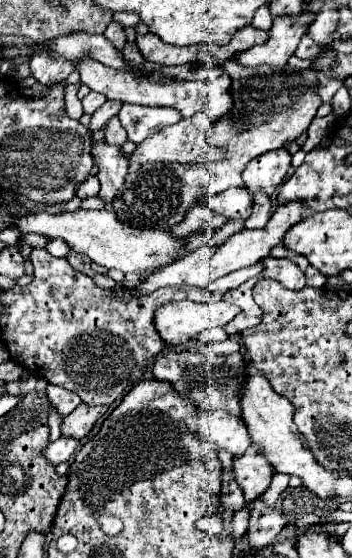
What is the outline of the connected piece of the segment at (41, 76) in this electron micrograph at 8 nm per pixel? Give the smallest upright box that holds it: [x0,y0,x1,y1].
[30,49,74,85]

